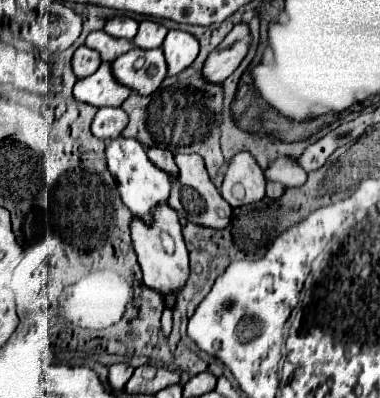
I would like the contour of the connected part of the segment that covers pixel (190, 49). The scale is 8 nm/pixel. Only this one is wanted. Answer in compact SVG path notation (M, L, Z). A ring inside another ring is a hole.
M169 30L161 48L167 62L167 76L175 76L191 66L199 54L199 42L181 30Z

